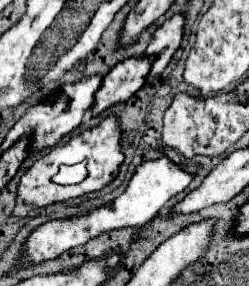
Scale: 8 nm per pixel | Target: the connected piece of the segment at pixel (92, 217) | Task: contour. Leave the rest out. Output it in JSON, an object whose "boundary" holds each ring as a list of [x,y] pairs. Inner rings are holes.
{"boundary":[[[161,157],[157,161],[145,161],[143,165],[137,167],[137,171],[135,171],[133,179],[129,181],[125,193],[119,195],[113,203],[109,203],[101,209],[89,211],[87,215],[81,215],[81,217],[75,217],[75,219],[49,221],[49,223],[37,227],[25,243],[23,261],[27,261],[27,265],[37,265],[41,261],[55,259],[63,251],[69,251],[71,247],[83,245],[83,243],[87,243],[89,239],[93,239],[101,233],[121,229],[121,227],[141,227],[141,225],[145,225],[145,221],[151,221],[173,195],[181,193],[191,183],[191,179],[193,179],[193,175],[179,169],[167,157]]]}

